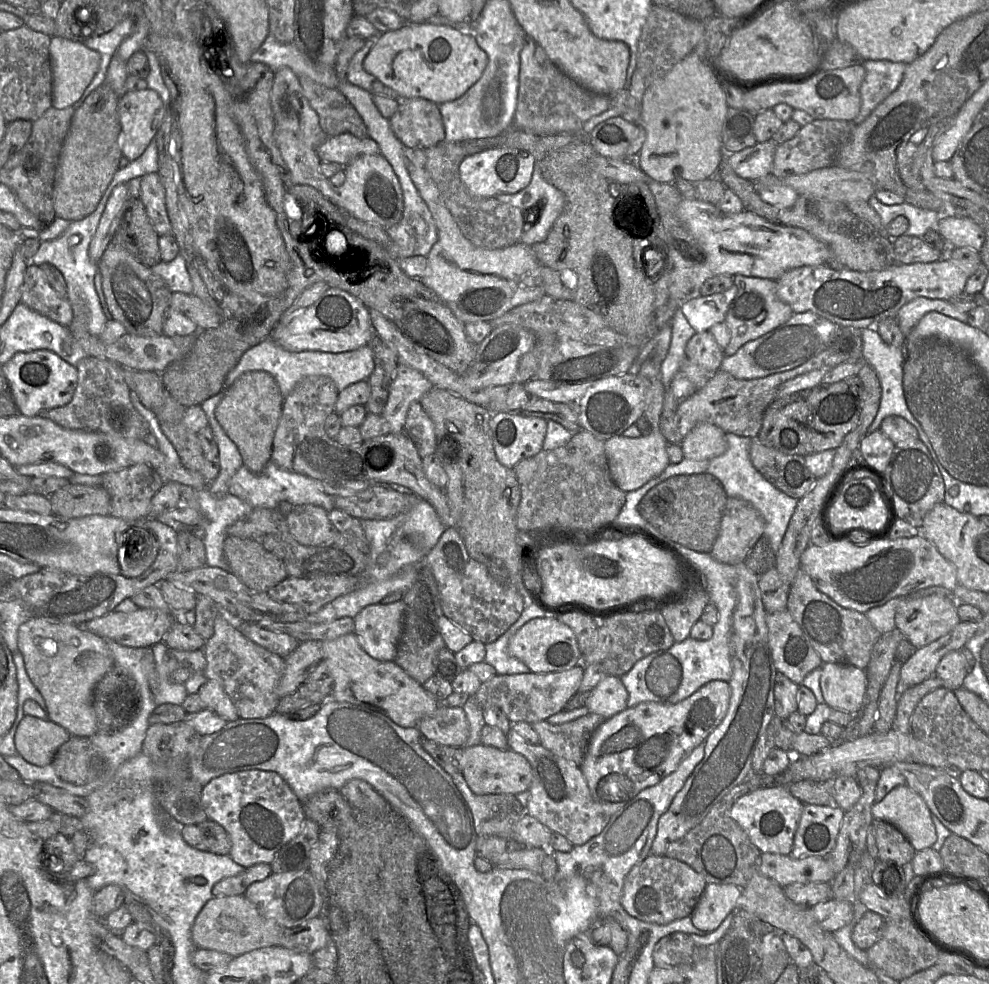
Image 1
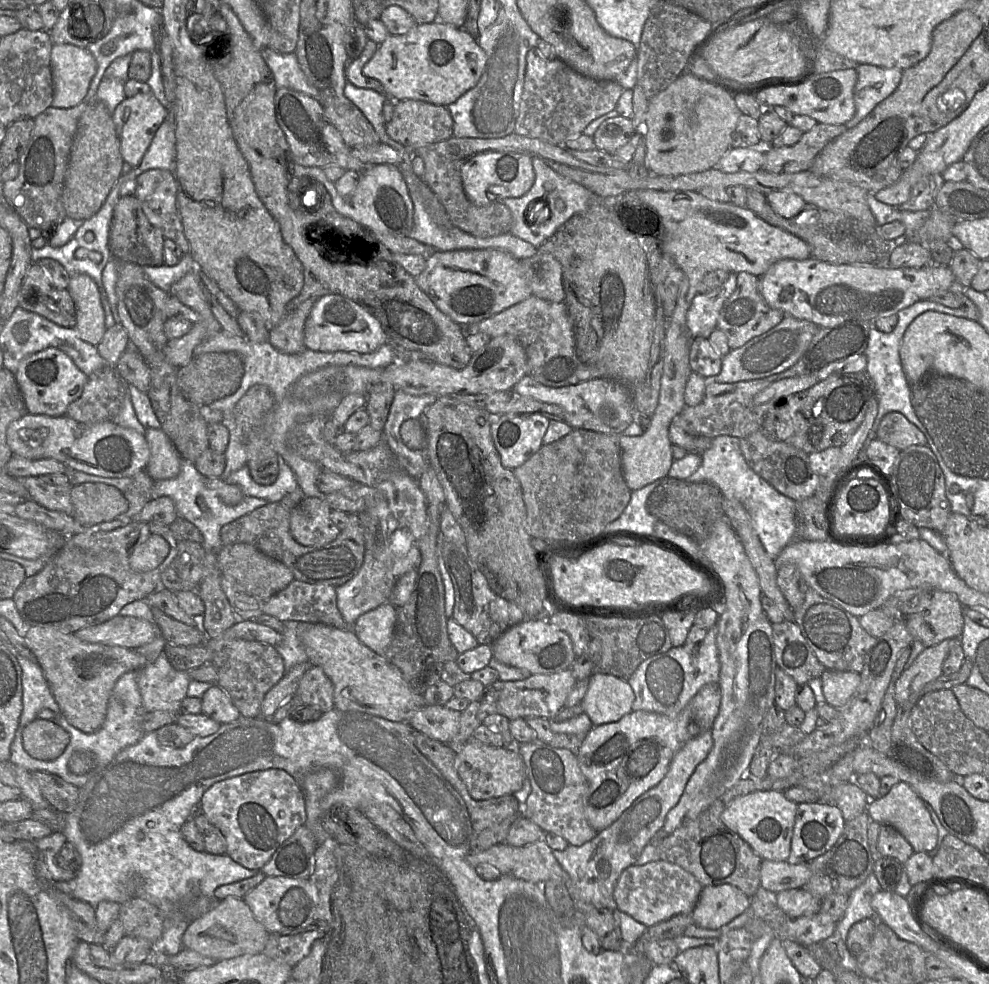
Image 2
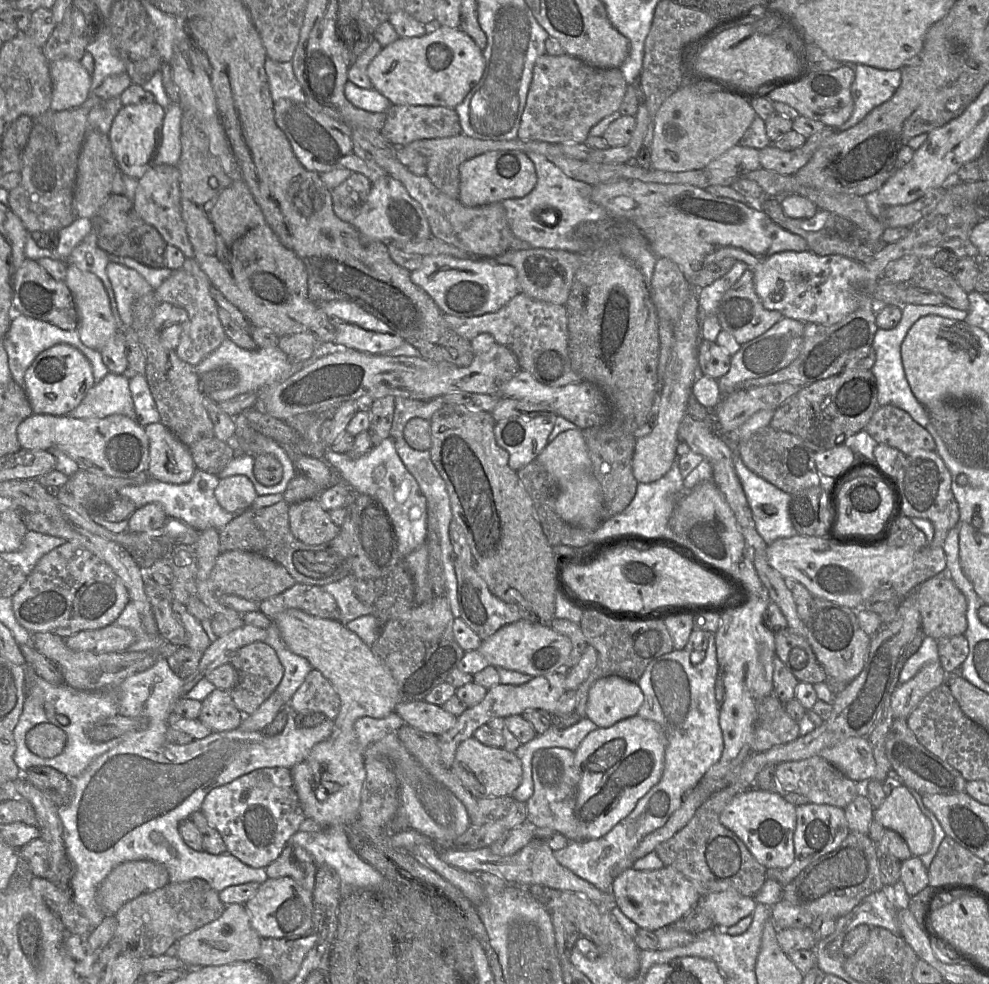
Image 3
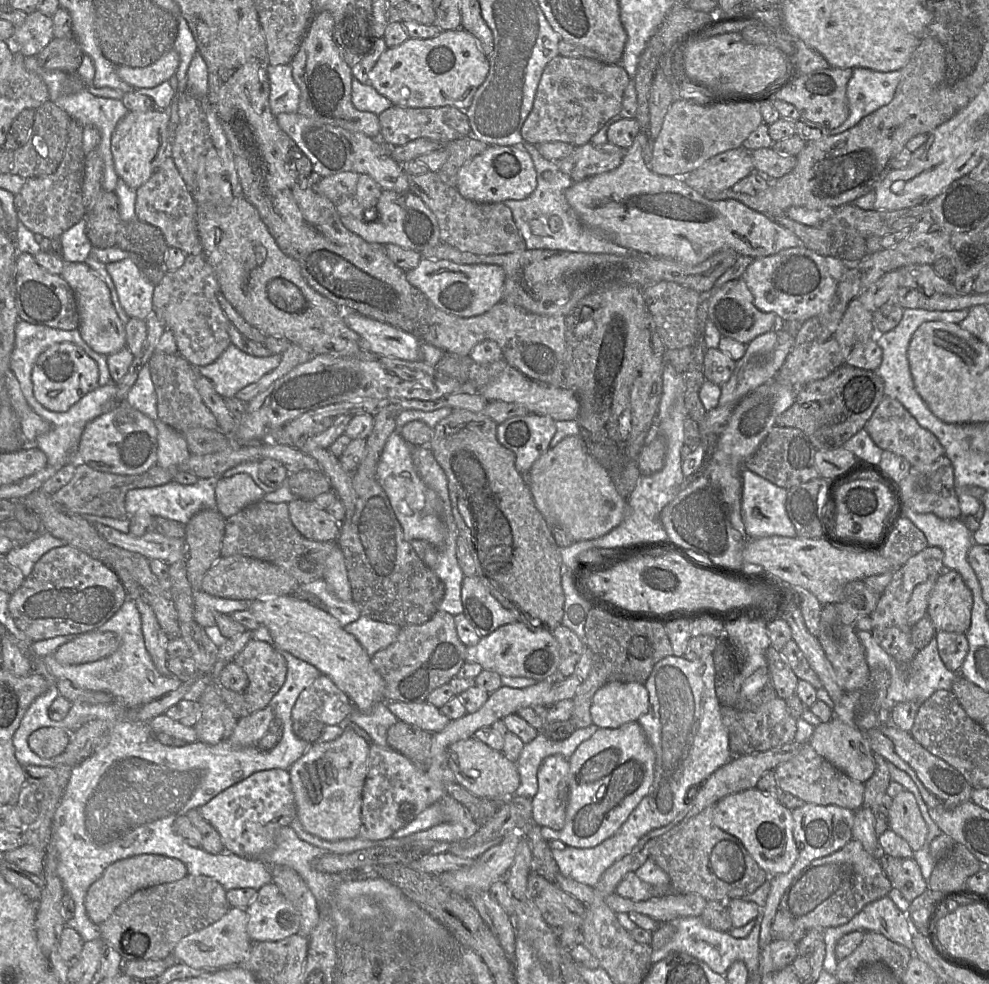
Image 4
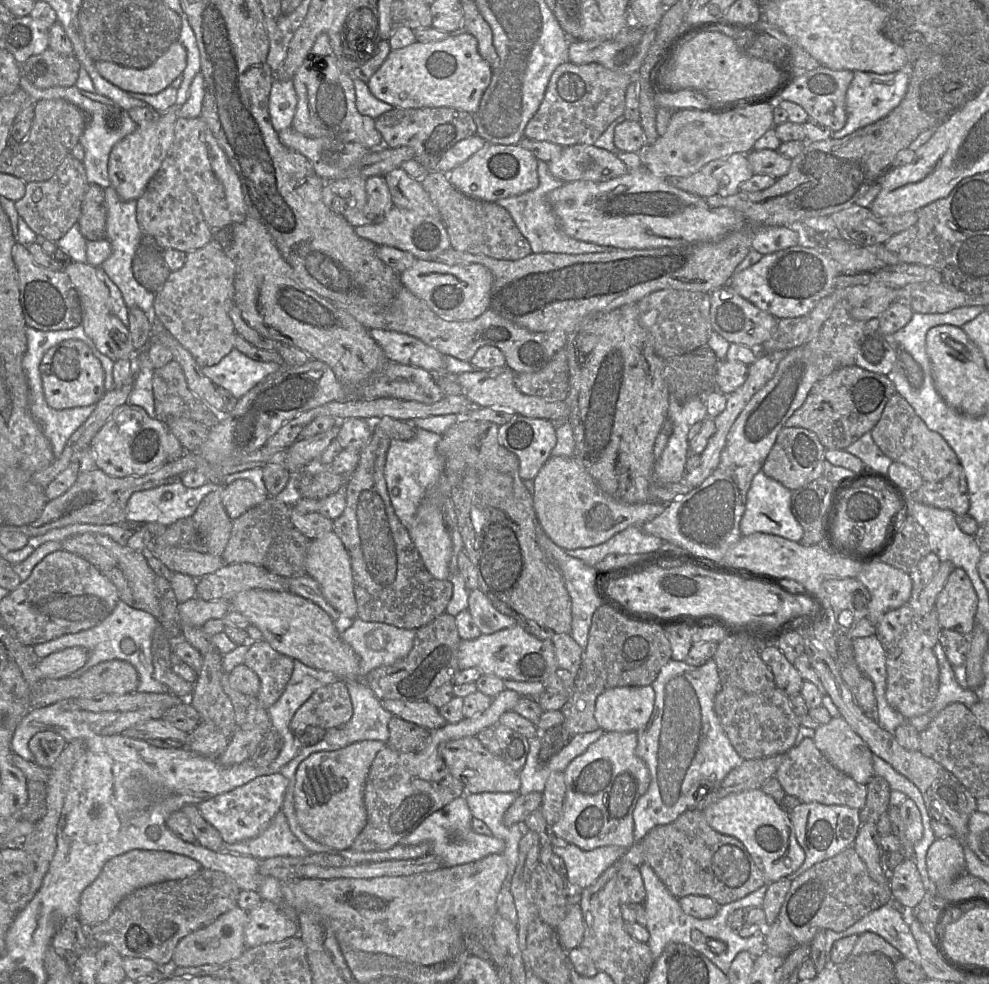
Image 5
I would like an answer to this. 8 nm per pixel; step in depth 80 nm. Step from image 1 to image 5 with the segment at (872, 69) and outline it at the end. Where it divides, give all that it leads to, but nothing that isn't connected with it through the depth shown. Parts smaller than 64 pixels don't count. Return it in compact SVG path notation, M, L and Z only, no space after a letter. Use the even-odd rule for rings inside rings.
M902 69L888 74L863 71L853 71L853 73L853 80L846 93L846 124L842 129L832 131L832 139L843 138L859 128L886 117L900 104L907 92L909 84L908 69Z

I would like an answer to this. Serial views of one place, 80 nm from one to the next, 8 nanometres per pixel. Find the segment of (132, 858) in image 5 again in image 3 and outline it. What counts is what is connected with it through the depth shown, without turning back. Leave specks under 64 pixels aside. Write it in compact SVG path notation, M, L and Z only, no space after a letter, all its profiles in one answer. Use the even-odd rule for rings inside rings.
M151 860L123 862L116 865L101 882L96 901L105 914L114 915L126 902L169 882L168 871L160 863Z

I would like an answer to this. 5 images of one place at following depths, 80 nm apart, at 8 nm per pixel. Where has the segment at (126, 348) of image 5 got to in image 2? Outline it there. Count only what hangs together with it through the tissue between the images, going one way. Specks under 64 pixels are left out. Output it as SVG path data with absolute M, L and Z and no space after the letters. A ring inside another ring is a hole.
M78 274L71 276L67 289L76 309L74 329L81 340L96 347L107 330L98 286L88 275Z

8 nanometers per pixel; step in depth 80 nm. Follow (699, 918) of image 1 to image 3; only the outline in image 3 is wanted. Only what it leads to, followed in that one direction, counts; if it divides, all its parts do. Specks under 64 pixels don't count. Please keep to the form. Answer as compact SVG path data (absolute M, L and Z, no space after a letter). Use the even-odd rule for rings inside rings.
M725 890L701 897L701 903L714 921L715 927L733 926L746 916L752 915L757 902L735 890Z

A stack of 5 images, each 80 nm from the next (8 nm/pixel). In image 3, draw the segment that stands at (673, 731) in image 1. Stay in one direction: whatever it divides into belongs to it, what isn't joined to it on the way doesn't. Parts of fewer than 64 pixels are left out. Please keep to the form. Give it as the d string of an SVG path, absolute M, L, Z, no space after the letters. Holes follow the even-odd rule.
M639 715L608 728L598 727L584 738L574 752L574 763L580 775L575 806L579 840L601 838L633 811L638 801L660 781L665 748L660 725Z

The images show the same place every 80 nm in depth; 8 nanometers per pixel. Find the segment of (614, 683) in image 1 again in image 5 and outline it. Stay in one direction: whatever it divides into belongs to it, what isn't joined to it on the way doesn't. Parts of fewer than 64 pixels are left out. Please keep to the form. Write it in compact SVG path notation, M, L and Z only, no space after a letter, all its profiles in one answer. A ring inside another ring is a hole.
M651 685L612 688L597 697L594 717L605 732L637 732L650 720L654 703L655 691Z

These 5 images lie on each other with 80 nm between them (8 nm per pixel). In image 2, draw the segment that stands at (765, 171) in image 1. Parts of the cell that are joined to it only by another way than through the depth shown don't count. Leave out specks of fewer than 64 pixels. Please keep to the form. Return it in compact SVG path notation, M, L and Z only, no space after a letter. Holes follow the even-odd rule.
M766 146L758 148L730 148L716 166L722 172L757 172L764 169Z

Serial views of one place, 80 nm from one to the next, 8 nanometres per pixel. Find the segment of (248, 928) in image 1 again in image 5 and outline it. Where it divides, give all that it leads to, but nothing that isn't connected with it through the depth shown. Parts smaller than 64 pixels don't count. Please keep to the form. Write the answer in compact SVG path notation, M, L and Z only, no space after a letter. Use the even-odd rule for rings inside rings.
M235 907L219 916L210 925L201 928L186 937L177 945L172 961L177 967L195 967L206 964L221 964L234 960L246 950L245 926L248 921L248 911Z

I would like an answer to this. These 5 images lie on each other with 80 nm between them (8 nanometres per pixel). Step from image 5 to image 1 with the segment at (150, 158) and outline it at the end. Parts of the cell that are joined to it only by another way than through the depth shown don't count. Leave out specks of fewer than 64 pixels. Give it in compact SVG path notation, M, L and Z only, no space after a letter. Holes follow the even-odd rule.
M149 88L127 91L119 100L122 155L130 162L145 152L155 139L166 107L159 94Z

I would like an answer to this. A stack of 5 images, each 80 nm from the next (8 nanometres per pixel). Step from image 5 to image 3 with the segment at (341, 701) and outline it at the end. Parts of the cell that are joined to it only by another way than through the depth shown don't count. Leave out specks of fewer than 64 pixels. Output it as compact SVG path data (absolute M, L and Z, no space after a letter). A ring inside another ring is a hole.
M312 669L293 695L290 705L294 714L306 711L322 713L335 720L340 711L340 697L330 682L317 669Z

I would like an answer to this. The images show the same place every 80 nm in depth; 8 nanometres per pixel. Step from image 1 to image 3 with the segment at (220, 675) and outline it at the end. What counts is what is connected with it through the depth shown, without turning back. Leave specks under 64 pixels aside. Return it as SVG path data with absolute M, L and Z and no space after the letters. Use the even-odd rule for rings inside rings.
M264 641L247 644L236 651L229 663L235 668L238 682L229 692L235 706L244 715L252 715L277 689L284 669L275 650Z

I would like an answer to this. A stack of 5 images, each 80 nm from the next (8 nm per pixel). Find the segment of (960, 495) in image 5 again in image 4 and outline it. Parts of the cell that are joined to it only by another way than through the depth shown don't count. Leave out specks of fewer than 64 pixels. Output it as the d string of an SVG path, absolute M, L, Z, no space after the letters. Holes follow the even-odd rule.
M945 456L928 465L911 466L908 475L899 483L907 509L931 513L941 519L960 519L961 509L954 486L954 470Z

